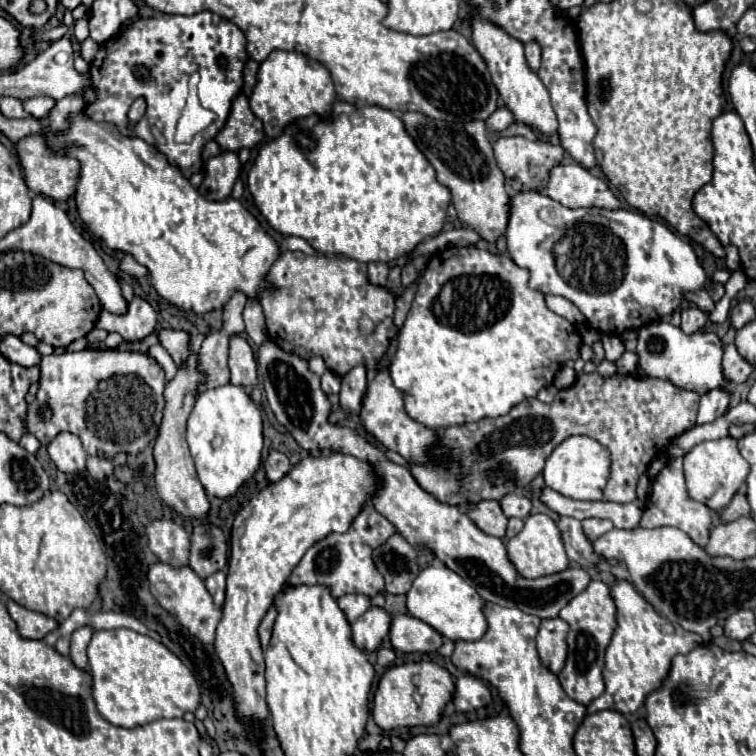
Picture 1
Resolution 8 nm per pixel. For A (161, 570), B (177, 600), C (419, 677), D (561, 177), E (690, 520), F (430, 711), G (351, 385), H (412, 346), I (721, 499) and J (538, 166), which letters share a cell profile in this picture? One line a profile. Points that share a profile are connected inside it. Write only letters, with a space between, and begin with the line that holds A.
A B
C F
D
E
G
H
I
J

